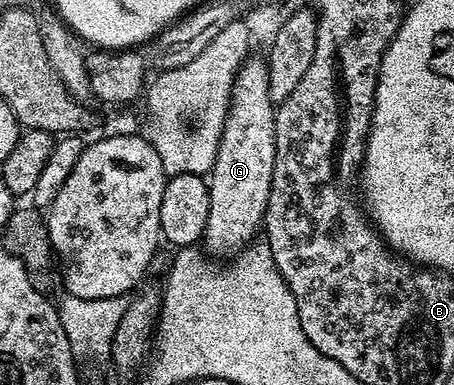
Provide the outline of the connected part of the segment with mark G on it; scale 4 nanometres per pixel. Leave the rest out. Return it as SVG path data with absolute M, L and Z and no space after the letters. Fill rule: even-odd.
M255 54L248 55L247 59L243 61L242 66L239 68L239 72L235 75L235 81L233 82L233 90L231 91L231 105L227 111L227 117L225 118L225 130L221 134L221 142L219 143L219 149L217 150L217 158L215 159L215 165L212 166L209 173L209 222L207 228L203 232L202 243L207 244L206 251L211 252L231 252L230 254L238 253L240 250L246 249L247 244L255 236L255 231L260 231L263 224L263 215L267 212L267 203L269 202L269 190L271 189L271 183L273 182L273 166L275 165L275 110L276 105L271 99L269 94L269 70L267 69L266 59L262 55L255 56Z

